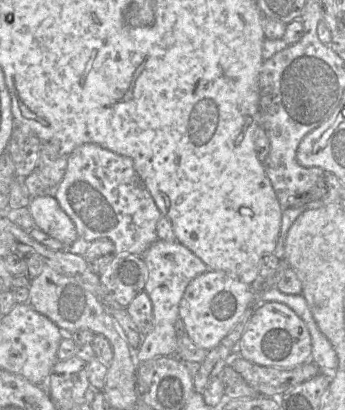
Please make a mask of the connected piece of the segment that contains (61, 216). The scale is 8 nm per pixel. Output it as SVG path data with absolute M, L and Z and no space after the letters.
M53 193L31 198L28 208L36 228L60 241L67 248L77 244L75 225L60 207Z

